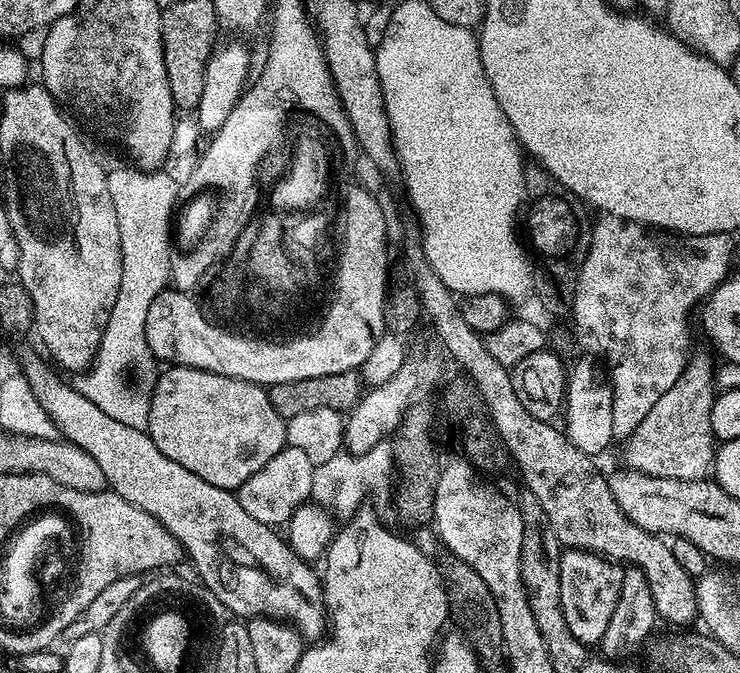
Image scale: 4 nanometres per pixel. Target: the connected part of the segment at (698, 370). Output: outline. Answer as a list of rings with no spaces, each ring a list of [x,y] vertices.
[[[704,356],[689,359],[684,372],[654,402],[654,410],[642,418],[638,430],[623,445],[624,460],[636,472],[653,476],[656,480],[700,480],[711,473],[718,447],[715,434],[710,426],[710,410],[718,392],[708,385],[708,360]]]

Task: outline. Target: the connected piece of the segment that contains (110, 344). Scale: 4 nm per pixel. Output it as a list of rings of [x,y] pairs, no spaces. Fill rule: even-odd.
[[[110,320],[102,334],[102,342],[92,367],[79,377],[78,391],[87,400],[94,402],[102,414],[110,414],[114,422],[126,422],[126,426],[147,429],[149,397],[124,389],[124,371],[131,364],[144,364],[147,360],[150,360],[150,353],[146,342],[146,320]]]

